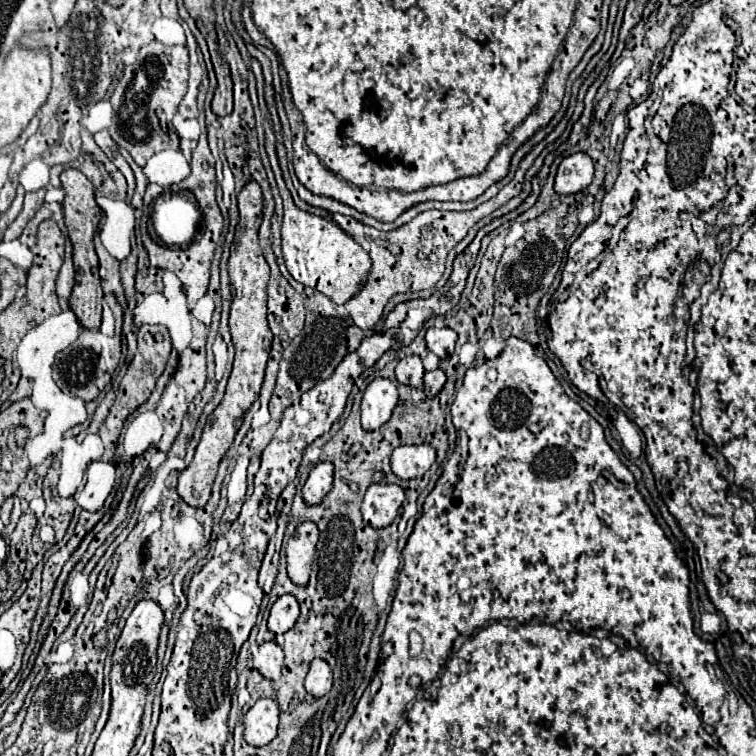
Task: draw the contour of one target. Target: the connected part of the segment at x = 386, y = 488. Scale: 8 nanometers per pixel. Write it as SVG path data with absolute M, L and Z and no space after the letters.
M371 484L361 504L363 522L373 528L391 526L403 500L405 492L397 484Z

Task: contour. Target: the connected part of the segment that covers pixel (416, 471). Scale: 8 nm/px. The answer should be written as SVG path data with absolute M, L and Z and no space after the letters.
M429 444L399 446L391 454L391 468L399 480L421 478L435 462L435 448Z

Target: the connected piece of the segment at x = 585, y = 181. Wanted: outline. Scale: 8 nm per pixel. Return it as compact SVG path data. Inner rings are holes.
M577 152L573 156L563 158L555 176L555 192L557 194L573 194L585 190L593 180L593 162L587 154Z

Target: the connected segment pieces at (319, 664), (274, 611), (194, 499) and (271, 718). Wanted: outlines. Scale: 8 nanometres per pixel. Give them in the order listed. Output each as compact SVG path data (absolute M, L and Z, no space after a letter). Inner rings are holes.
M315 658L311 662L307 678L305 678L307 692L313 694L313 696L325 696L329 692L331 684L333 684L333 674L331 674L329 664L321 658Z
M291 594L281 596L271 606L269 620L267 620L269 632L273 632L273 634L285 634L289 628L293 628L297 616L299 616L299 604L297 604L297 600Z
M249 182L237 196L239 200L239 224L235 232L235 240L231 245L231 258L229 258L229 280L231 280L231 314L229 314L229 330L235 346L235 360L233 370L227 382L225 398L221 404L213 410L213 414L207 418L201 440L195 450L193 462L179 474L177 480L177 494L195 508L203 508L211 496L211 486L217 476L217 468L229 446L233 444L233 438L241 426L243 414L251 408L251 404L257 400L265 364L271 350L271 330L267 324L267 280L269 280L269 264L263 258L263 250L257 242L257 232L263 218L263 196L257 182Z
M261 698L243 718L245 724L245 740L247 744L259 748L269 744L277 736L279 724L279 706L273 698Z

